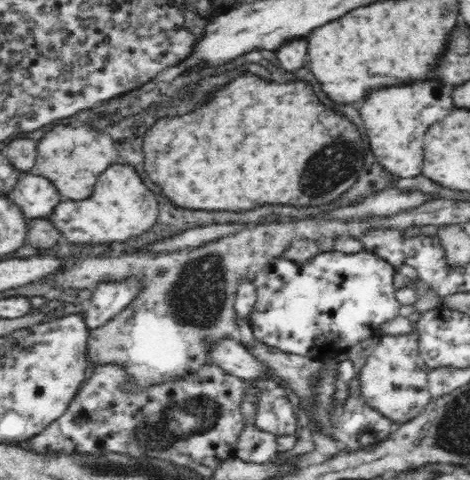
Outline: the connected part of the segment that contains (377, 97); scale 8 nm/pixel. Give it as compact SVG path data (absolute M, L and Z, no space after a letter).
M440 80L418 82L408 88L390 88L382 94L372 94L360 108L364 128L370 136L370 150L386 172L398 178L416 178L424 166L424 136L430 126L454 110L454 86Z

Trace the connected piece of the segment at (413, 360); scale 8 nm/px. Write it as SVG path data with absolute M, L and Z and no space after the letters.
M416 330L397 335L380 333L376 336L376 339L377 345L359 374L362 396L384 418L392 422L406 422L406 420L410 420L420 414L434 399L429 391L427 379L431 370L427 368L426 363L419 356L419 334Z

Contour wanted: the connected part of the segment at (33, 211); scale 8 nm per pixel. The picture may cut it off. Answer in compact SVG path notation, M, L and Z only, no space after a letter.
M22 174L16 188L8 194L8 200L16 204L22 217L29 221L50 216L60 202L60 194L44 178Z

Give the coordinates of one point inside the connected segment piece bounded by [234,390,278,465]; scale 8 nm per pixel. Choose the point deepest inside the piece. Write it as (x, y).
(254, 445)

